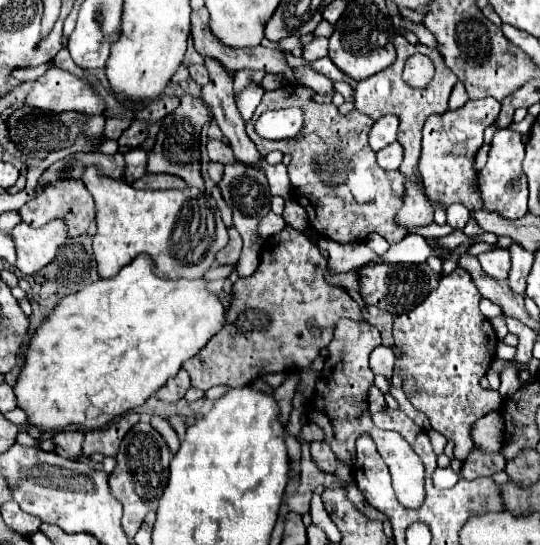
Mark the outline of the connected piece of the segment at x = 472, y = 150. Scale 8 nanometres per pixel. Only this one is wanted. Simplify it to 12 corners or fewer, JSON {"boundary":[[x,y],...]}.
{"boundary":[[501,106],[429,116],[419,176],[431,202],[483,206],[475,154]]}

